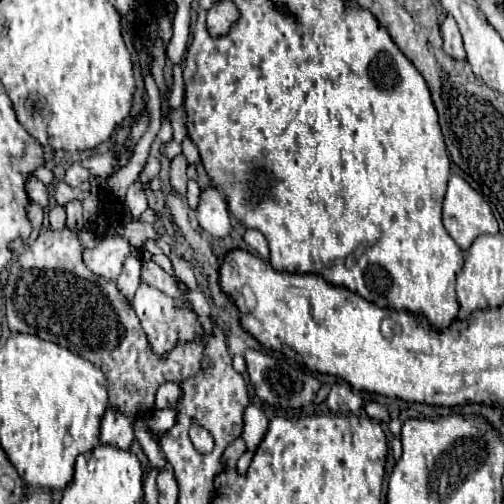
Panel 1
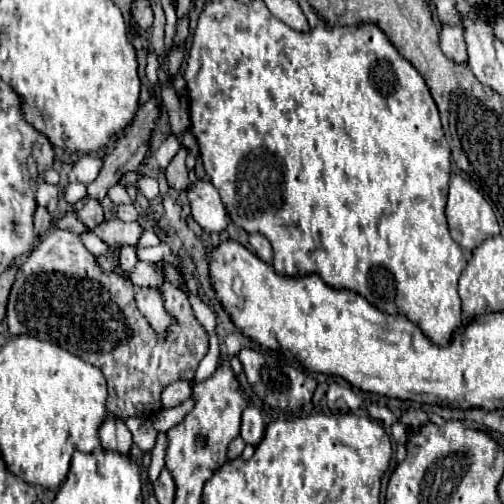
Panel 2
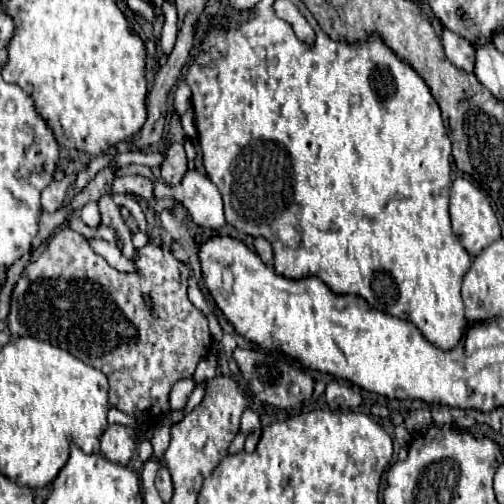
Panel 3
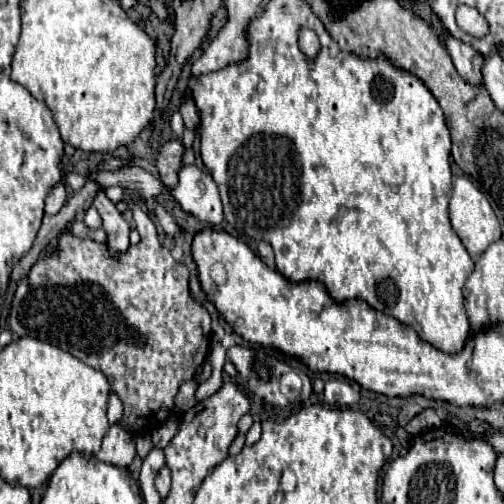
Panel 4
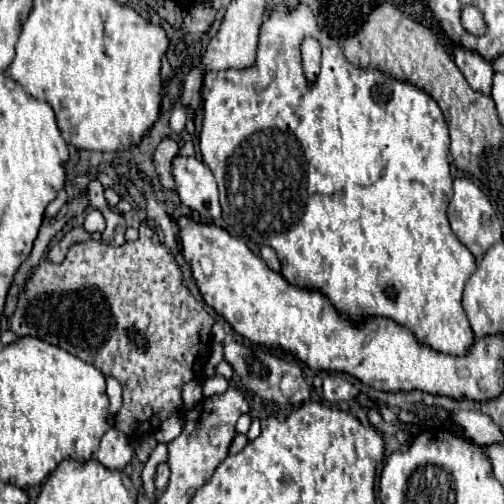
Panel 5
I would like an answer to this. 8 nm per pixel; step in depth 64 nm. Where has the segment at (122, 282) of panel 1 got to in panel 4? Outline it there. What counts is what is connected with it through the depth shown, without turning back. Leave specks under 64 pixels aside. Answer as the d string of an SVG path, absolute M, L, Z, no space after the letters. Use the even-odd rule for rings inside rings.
M98 190L96 196L94 196L94 206L96 210L100 212L102 220L104 220L104 230L108 234L108 246L112 250L118 250L118 252L124 252L124 248L130 246L128 242L128 234L130 234L130 226L128 222L124 220L124 216L118 212L116 204L112 204L104 190Z

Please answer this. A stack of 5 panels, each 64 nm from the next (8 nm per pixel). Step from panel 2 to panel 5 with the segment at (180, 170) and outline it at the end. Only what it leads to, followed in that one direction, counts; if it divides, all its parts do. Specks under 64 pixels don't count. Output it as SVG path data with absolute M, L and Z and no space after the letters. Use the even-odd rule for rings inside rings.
M172 138L162 140L154 150L154 168L160 176L160 184L166 190L174 190L174 186L176 186L172 180L172 172L170 172L172 170L172 156L176 156L176 152L180 152L180 146Z

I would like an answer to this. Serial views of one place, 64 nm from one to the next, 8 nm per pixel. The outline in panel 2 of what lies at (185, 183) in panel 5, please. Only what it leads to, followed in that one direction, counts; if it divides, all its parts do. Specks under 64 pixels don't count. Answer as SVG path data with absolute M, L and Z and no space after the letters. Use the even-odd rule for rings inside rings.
M196 180L194 184L188 184L184 194L190 202L192 216L202 226L202 230L206 230L208 234L218 234L228 226L224 204L212 182Z

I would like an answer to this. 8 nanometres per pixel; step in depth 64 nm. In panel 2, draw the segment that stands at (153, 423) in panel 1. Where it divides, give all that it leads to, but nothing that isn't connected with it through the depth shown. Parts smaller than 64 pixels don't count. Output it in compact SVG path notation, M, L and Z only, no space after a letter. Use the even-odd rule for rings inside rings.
M188 398L188 402L180 404L176 408L164 408L164 410L160 410L156 414L156 418L154 418L154 428L158 432L170 430L172 426L176 426L176 424L180 424L184 420L184 416L192 410L192 406L194 406L194 398Z

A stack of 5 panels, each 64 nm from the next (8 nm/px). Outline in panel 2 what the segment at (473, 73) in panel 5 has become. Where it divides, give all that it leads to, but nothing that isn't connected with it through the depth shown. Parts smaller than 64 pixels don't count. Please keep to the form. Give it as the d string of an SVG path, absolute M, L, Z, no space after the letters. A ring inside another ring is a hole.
M442 26L440 48L456 64L464 64L468 60L464 34L462 34L462 30L458 26Z

